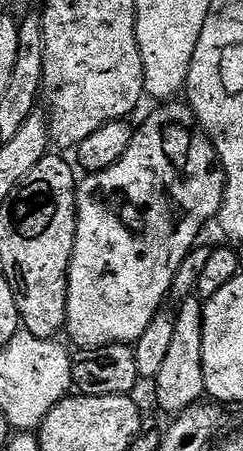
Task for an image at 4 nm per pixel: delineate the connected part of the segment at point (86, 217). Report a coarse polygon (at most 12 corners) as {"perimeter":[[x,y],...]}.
{"perimeter":[[183,101],[75,193],[68,335],[134,345],[223,203]]}

